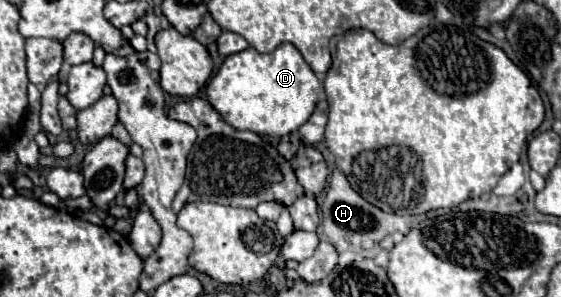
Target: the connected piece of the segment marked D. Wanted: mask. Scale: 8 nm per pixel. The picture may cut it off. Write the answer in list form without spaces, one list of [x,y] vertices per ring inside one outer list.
[[[281,44],[271,54],[259,54],[255,48],[247,48],[243,52],[227,56],[217,74],[209,80],[205,92],[209,104],[221,114],[225,122],[229,122],[229,126],[237,130],[251,130],[263,136],[285,136],[309,120],[319,98],[319,86],[321,84],[317,76],[303,60],[299,50],[293,44]]]

